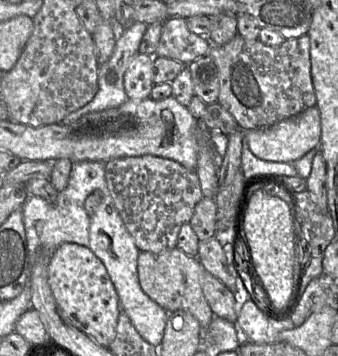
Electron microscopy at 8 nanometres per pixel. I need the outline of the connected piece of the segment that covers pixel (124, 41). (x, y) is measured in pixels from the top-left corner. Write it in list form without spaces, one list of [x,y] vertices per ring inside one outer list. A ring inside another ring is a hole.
[[[136,21],[121,34],[116,34],[112,56],[99,66],[97,94],[88,104],[67,115],[59,124],[71,124],[88,113],[118,107],[128,99],[124,88],[124,76],[131,61],[140,53],[140,43],[147,27],[147,24]]]

